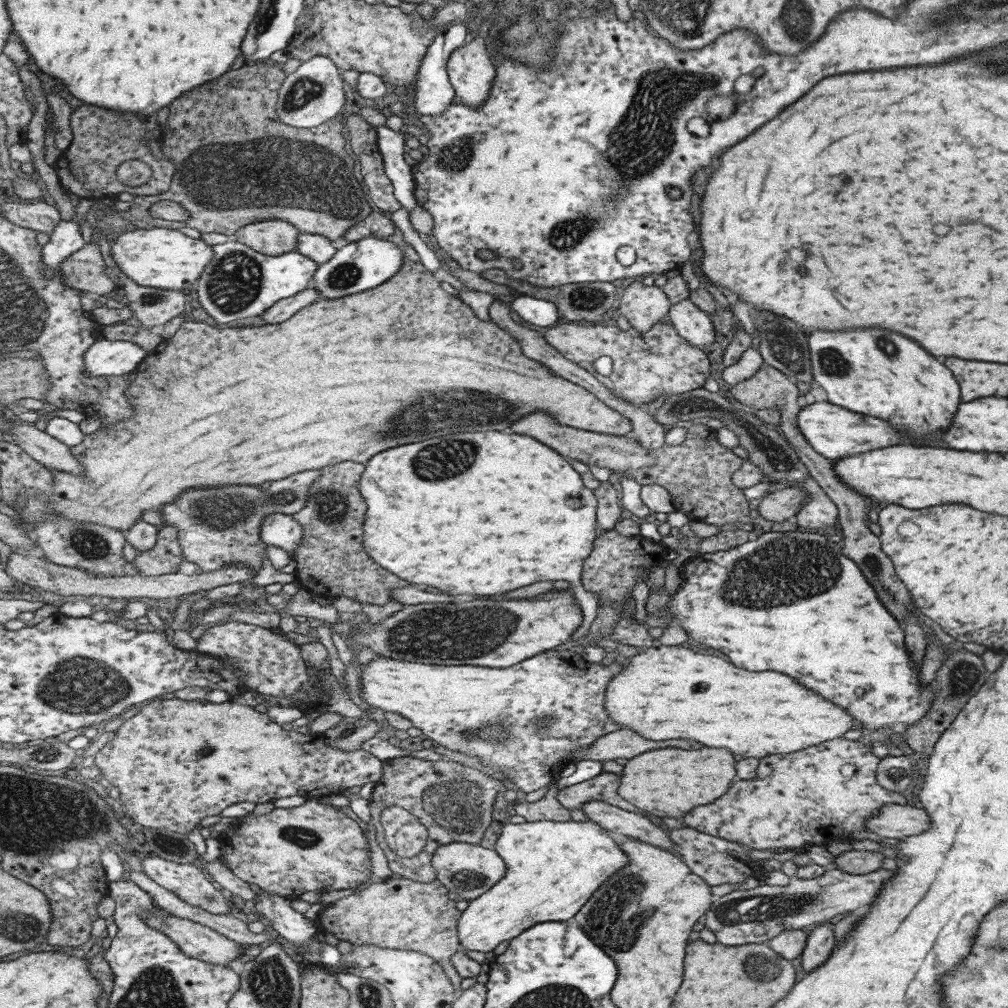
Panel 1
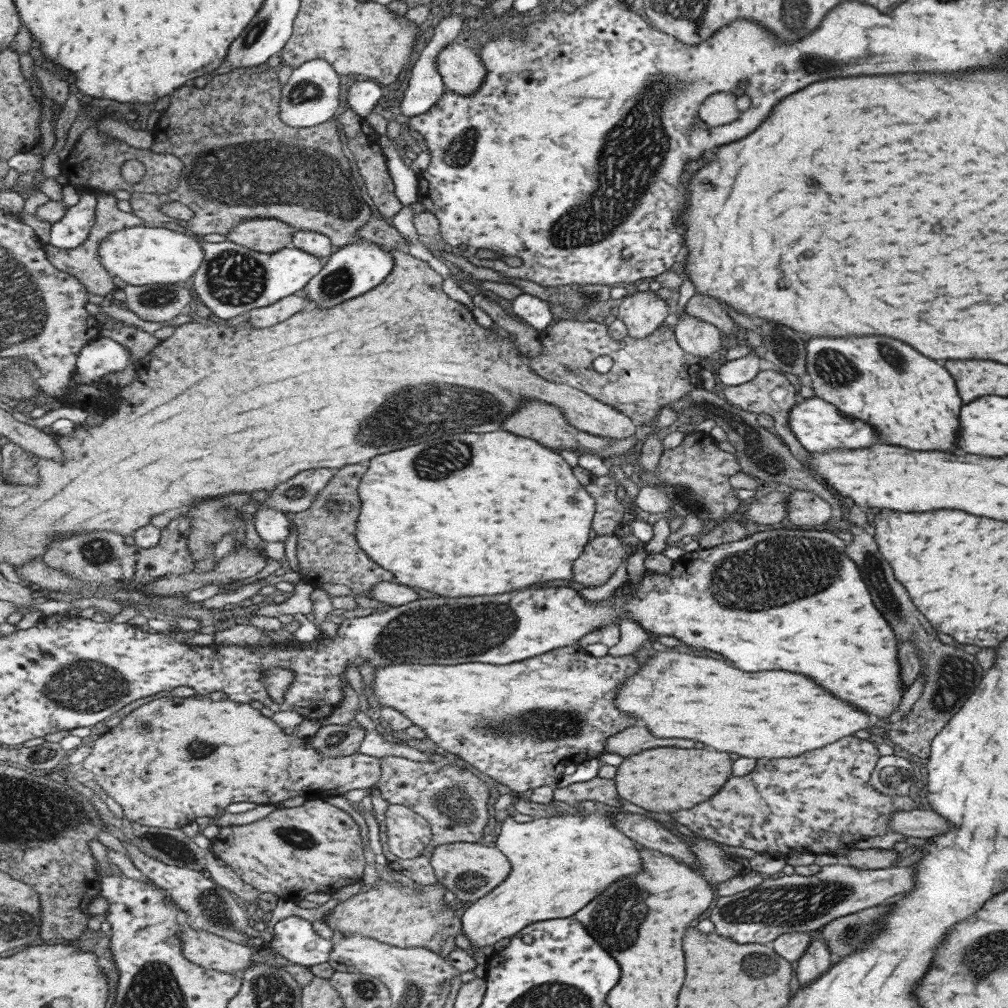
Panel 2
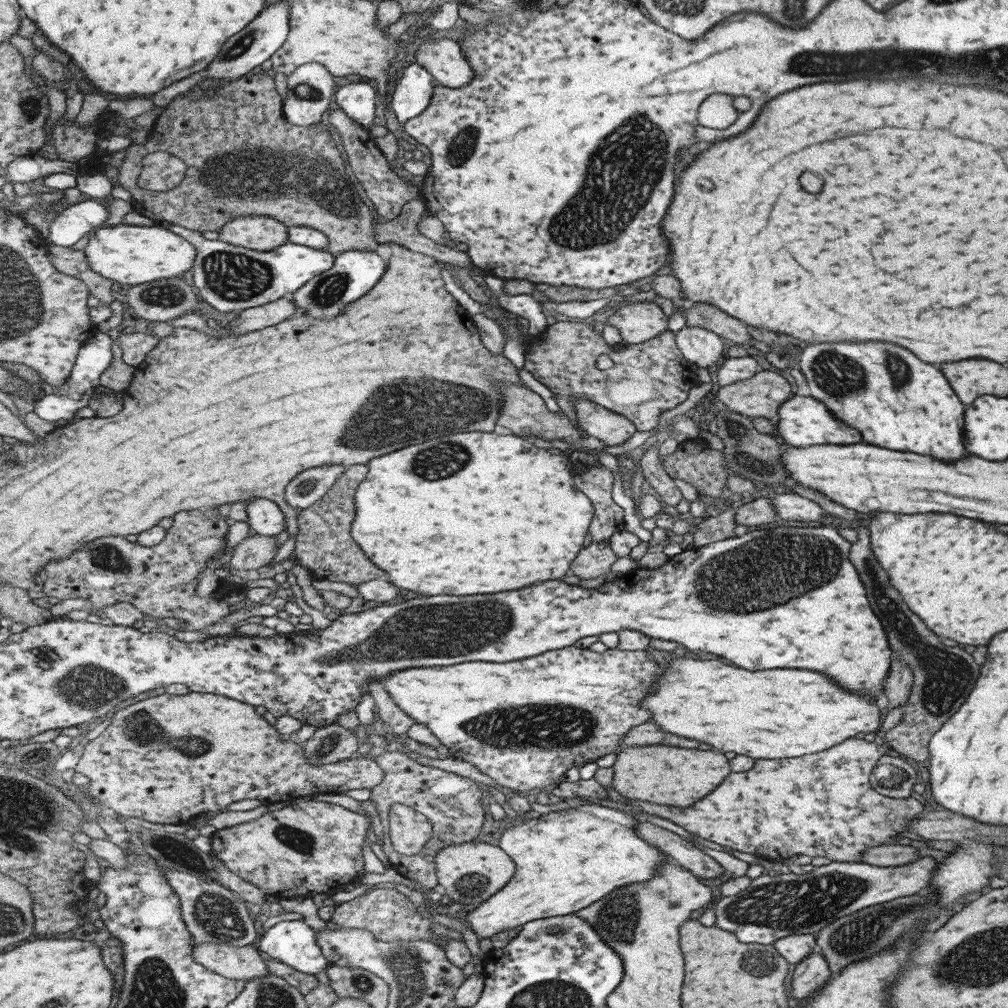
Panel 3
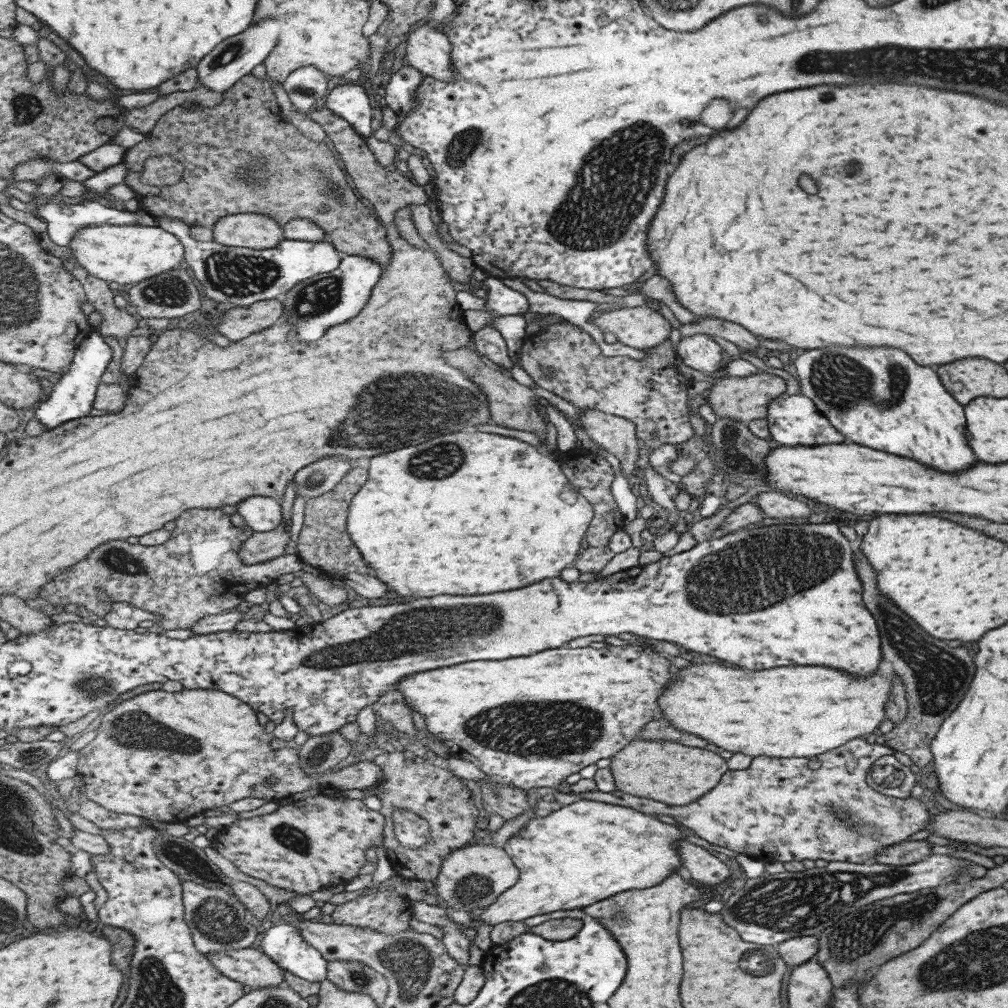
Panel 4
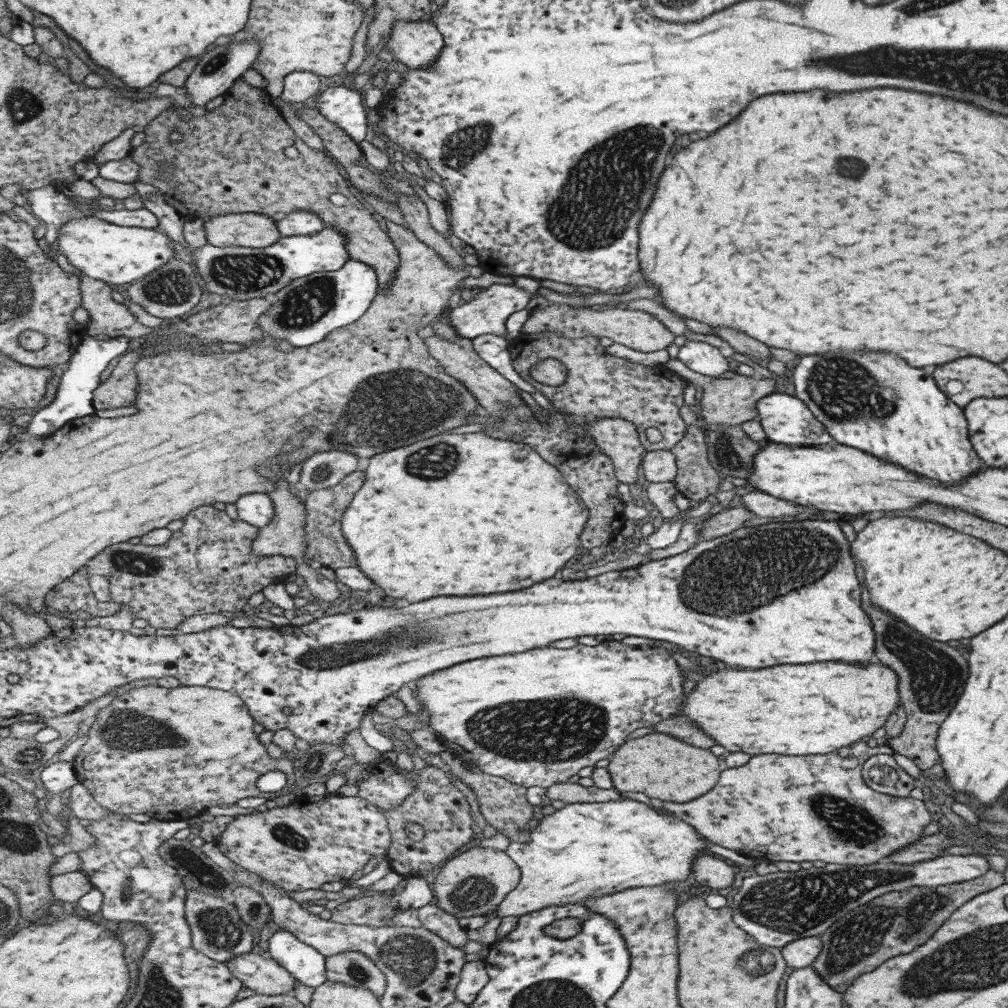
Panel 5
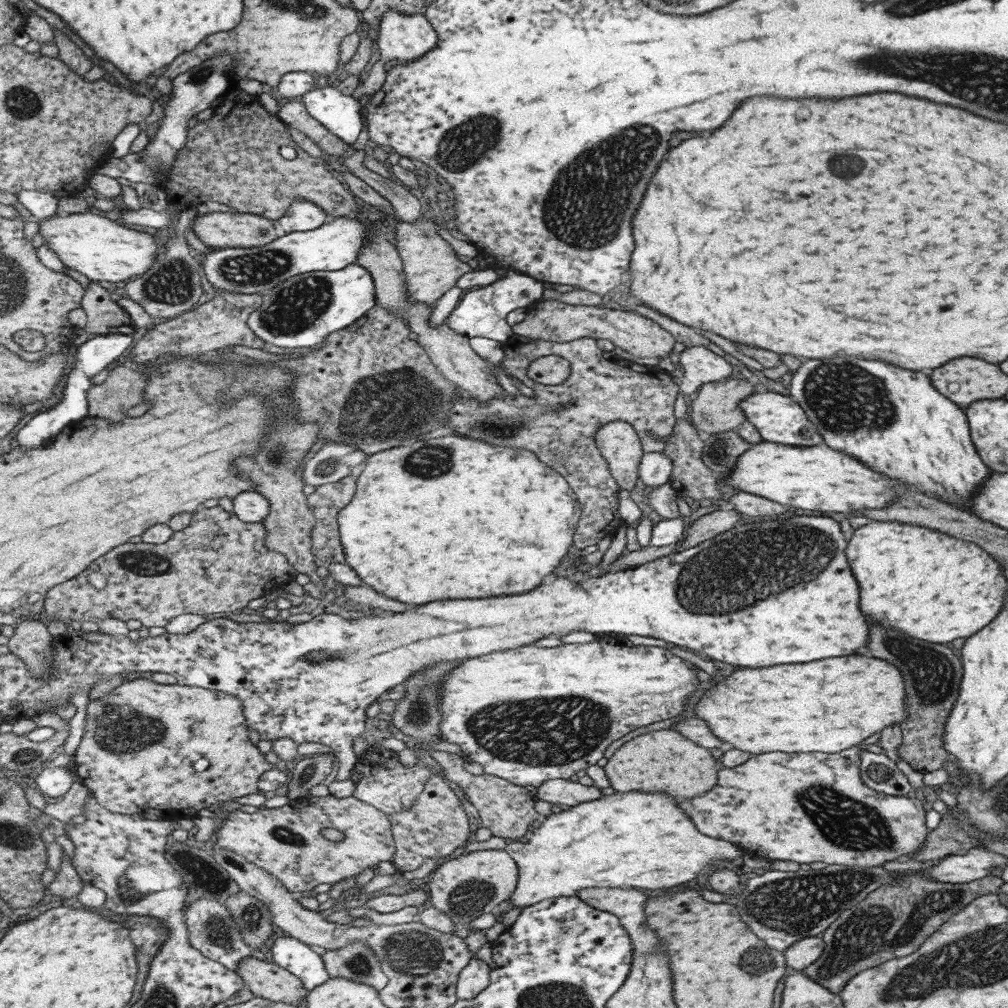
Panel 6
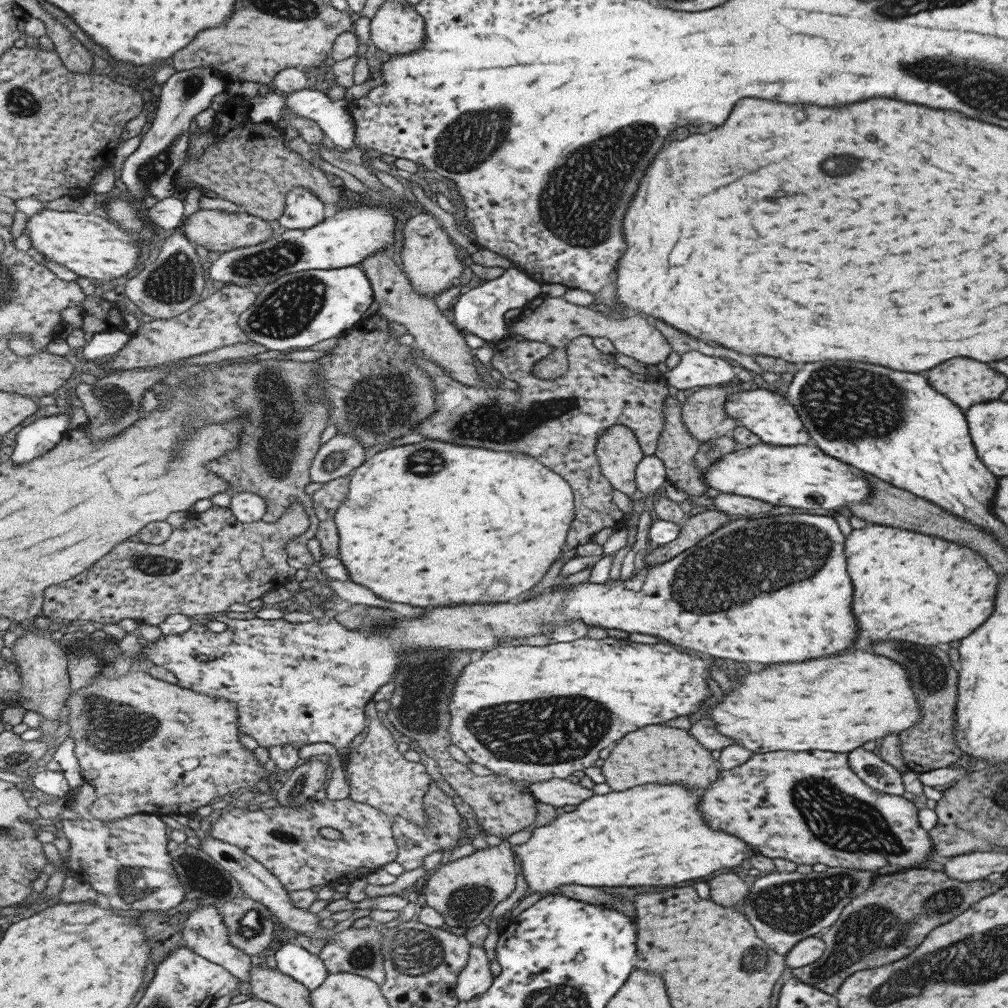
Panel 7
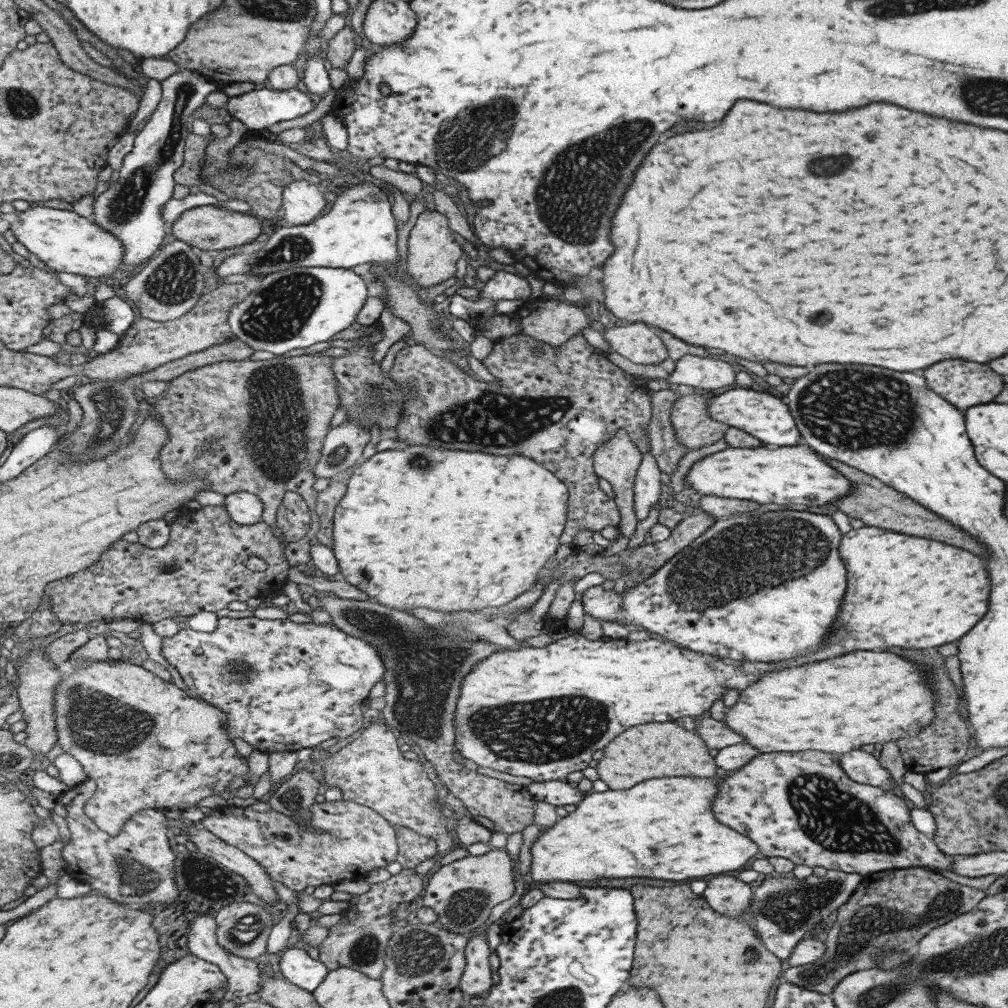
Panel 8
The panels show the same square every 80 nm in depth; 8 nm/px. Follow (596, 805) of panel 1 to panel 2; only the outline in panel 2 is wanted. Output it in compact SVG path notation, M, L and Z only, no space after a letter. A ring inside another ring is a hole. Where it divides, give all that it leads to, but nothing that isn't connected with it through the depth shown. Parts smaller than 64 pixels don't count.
M625 813L605 814L610 816L617 829L639 846L671 856L691 870L697 867L696 856L690 851L688 844L673 835L671 830L661 826L659 822L653 822L651 818L637 814L633 816Z

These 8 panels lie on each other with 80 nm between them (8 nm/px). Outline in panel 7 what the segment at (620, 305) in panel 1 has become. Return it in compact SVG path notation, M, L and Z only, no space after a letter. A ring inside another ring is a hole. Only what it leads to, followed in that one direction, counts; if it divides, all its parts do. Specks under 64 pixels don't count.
M544 294L537 295L532 301L521 307L521 314L517 322L509 325L510 334L522 336L524 339L547 343L553 346L545 358L534 363L531 374L541 380L555 380L560 378L567 371L567 358L565 345L577 336L603 336L615 348L615 352L625 354L634 358L643 365L664 362L671 352L669 344L662 337L662 334L653 326L649 325L643 318L633 314L631 317L613 318L607 314L605 308L590 310L587 306L569 304L561 297L548 297Z

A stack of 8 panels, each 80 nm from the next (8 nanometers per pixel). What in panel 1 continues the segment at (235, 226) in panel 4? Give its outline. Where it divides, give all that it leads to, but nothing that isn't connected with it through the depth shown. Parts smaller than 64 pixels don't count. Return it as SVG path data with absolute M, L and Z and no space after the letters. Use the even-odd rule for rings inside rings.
M271 219L244 226L232 239L241 241L253 251L268 256L283 256L287 252L297 252L300 234L294 224L286 220Z

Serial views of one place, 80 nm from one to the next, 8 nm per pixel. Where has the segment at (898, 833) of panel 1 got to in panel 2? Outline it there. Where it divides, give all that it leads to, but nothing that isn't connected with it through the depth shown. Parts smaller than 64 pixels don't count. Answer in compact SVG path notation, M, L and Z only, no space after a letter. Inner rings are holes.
M931 810L898 811L891 815L888 827L903 836L930 838L945 832L950 824Z

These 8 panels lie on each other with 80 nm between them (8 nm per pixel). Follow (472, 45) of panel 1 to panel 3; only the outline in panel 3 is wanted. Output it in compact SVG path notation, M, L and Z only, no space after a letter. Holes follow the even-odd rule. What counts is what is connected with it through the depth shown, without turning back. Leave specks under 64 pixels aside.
M447 38L421 40L414 52L415 63L422 66L439 85L457 88L473 78L473 71L459 49Z

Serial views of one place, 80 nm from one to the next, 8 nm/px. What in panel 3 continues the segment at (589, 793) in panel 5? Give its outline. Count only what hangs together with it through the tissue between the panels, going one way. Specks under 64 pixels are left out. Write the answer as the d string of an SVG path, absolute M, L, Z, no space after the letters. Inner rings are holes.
M856 736L817 754L781 760L755 759L750 770L745 773L731 772L727 776L727 782L723 780L711 794L697 800L697 806L691 804L689 808L671 808L659 804L645 804L639 800L629 800L629 804L647 814L667 818L669 822L681 826L690 834L696 834L699 838L769 861L780 863L791 856L803 854L809 858L823 856L841 863L857 862L864 850L888 844L896 834L907 831L908 824L923 812L923 806L913 798L889 799L874 792L869 786L869 774L877 760L885 755L885 750L886 745L865 742L860 736Z

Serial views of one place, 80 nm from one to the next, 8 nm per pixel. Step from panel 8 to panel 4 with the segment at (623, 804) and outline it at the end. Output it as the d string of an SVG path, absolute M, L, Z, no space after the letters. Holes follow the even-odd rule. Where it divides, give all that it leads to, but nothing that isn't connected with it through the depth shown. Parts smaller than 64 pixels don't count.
M565 799L562 807L543 817L529 818L527 827L509 837L502 849L517 868L517 882L502 892L493 904L479 915L481 925L523 920L558 910L582 909L608 896L635 888L649 888L659 884L669 875L677 873L681 864L676 840L682 840L683 832L673 824L659 821L627 806L604 804L584 799Z

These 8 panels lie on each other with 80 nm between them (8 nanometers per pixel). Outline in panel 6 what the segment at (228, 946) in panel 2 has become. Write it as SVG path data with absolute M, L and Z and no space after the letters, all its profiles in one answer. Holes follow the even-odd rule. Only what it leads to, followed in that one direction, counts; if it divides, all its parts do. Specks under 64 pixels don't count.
M248 956L236 971L257 997L299 1006L309 994L300 978L279 966L269 956L265 959Z

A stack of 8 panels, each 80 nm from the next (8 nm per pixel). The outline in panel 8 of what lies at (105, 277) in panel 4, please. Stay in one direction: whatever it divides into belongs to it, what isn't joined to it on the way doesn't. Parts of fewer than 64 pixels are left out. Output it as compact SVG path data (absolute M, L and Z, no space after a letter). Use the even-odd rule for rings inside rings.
M45 206L29 207L16 215L17 218L10 224L16 240L51 270L71 272L98 281L121 270L121 264L125 264L124 244L115 233L89 217Z

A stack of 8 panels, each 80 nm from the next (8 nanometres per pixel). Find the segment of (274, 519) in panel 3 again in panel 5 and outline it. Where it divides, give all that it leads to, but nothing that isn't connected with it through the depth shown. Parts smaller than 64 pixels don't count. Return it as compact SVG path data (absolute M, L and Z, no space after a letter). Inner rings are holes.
M253 493L243 495L237 499L239 519L265 529L276 515L276 505L267 493Z

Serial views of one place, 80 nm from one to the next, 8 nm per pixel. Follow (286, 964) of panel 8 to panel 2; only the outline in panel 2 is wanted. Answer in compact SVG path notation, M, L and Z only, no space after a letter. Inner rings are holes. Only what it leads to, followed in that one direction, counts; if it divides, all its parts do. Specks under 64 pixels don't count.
M288 916L274 926L268 947L283 956L286 962L309 968L330 961L333 943L321 938L311 922L299 916Z

